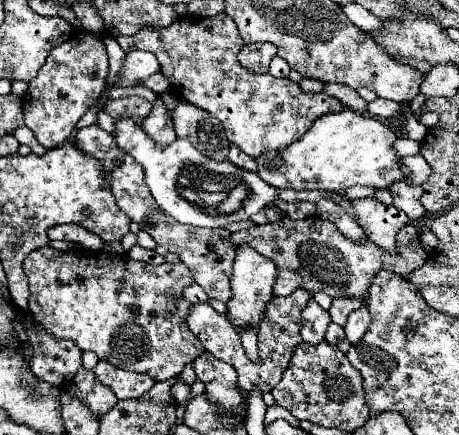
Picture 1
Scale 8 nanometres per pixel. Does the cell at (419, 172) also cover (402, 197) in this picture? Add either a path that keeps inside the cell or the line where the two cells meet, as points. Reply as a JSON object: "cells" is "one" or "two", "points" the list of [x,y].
{"cells":"two","points":[[402,164],[405,164],[405,167],[407,167],[409,172],[407,179],[408,184],[422,186]]}

